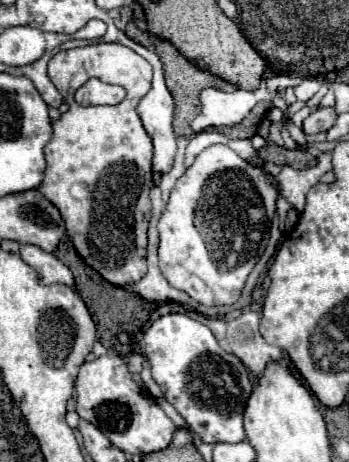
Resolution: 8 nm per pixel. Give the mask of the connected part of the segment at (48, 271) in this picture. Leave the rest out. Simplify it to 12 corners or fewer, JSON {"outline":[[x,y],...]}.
{"outline":[[22,245],[20,257],[44,285],[74,285],[72,271],[52,253]]}

